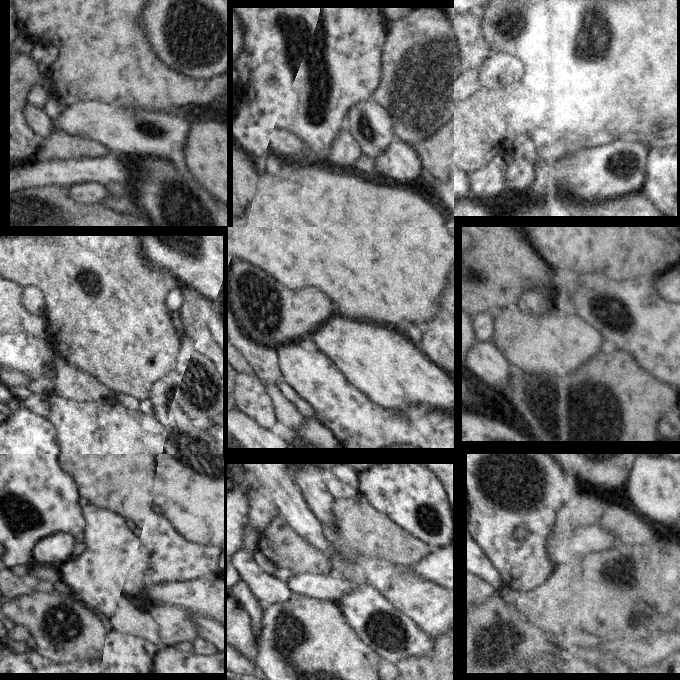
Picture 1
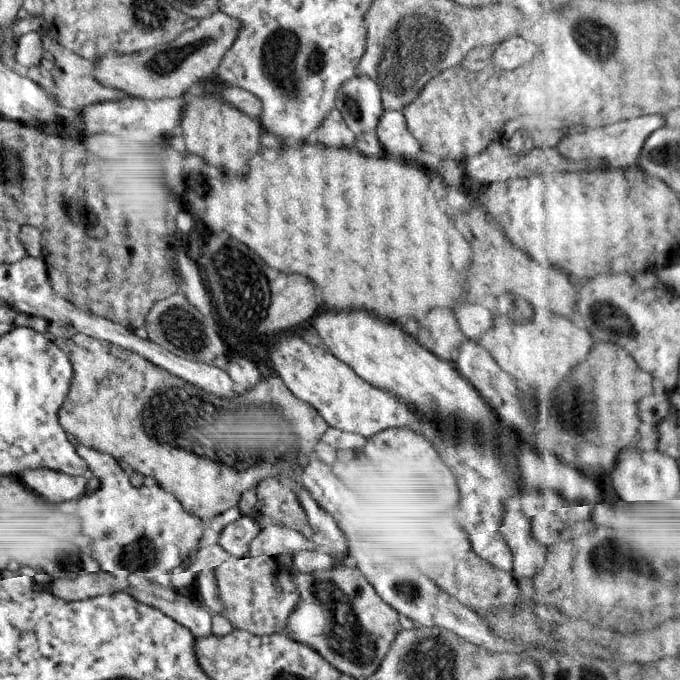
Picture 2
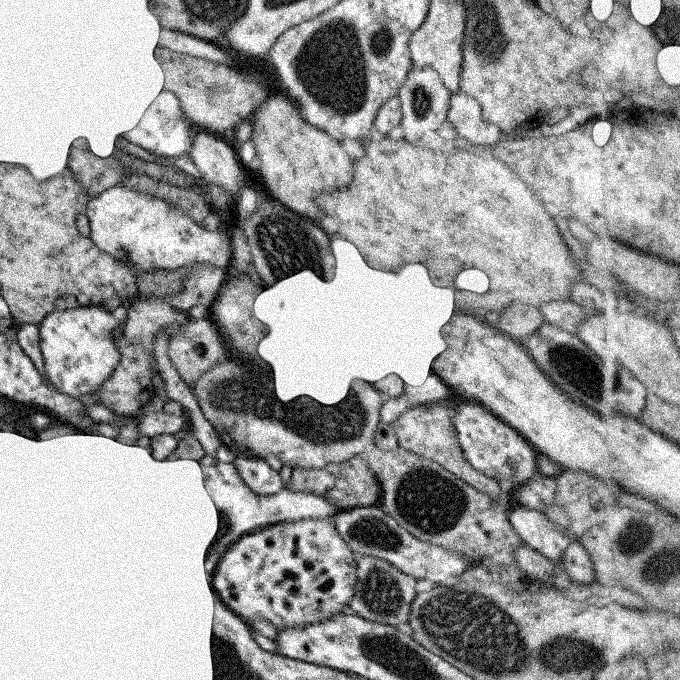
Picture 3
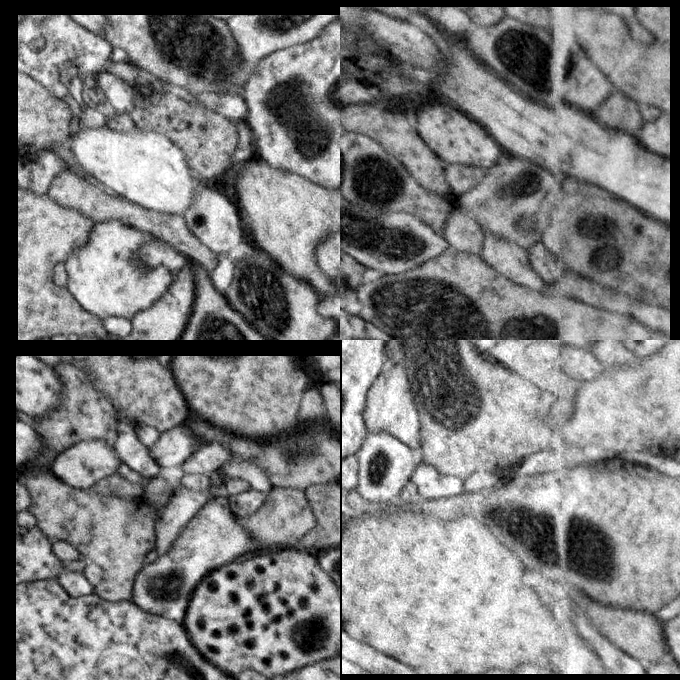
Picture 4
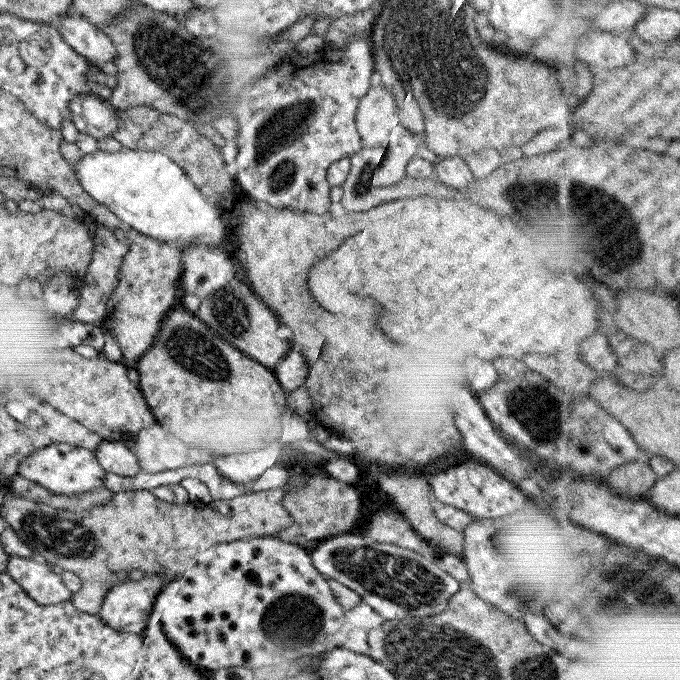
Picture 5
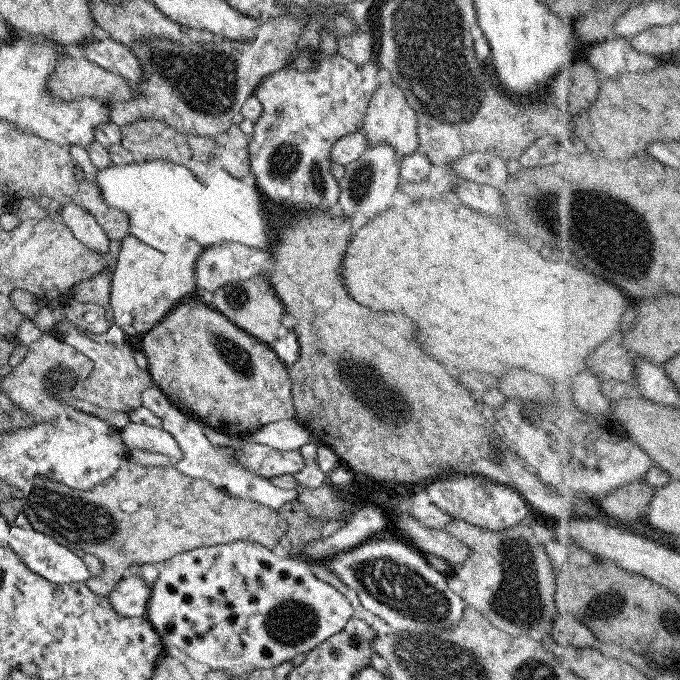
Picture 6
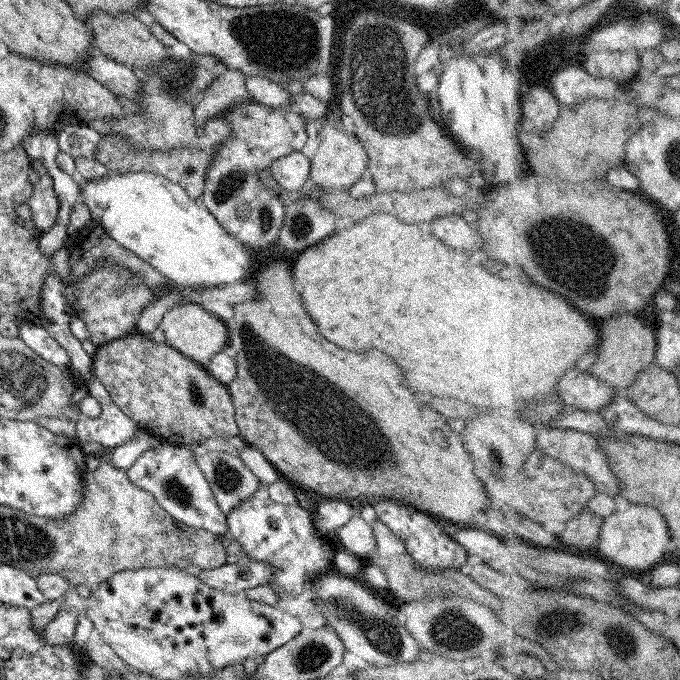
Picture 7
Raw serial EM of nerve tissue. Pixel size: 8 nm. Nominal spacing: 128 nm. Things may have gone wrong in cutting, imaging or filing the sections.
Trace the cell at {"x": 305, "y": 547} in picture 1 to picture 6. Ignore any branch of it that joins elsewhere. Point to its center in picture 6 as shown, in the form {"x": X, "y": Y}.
{"x": 301, "y": 529}

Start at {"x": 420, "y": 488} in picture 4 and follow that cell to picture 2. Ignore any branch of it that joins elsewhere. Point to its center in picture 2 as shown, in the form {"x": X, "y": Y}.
{"x": 392, "y": 133}

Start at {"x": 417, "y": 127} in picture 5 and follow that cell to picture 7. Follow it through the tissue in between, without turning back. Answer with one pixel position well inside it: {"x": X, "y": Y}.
{"x": 337, "y": 162}

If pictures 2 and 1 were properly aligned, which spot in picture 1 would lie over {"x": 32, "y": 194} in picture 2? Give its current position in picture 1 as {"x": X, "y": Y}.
{"x": 29, "y": 263}

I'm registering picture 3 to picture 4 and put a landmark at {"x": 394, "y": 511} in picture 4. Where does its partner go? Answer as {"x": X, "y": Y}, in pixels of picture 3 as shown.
{"x": 437, "y": 161}

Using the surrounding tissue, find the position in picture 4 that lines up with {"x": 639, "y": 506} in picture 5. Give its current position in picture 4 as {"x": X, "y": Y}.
{"x": 631, "y": 160}

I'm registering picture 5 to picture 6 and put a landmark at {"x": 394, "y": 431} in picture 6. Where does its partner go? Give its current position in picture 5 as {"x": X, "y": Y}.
{"x": 395, "y": 430}

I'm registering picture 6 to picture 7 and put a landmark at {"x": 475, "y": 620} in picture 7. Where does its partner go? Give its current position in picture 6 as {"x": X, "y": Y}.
{"x": 528, "y": 602}

